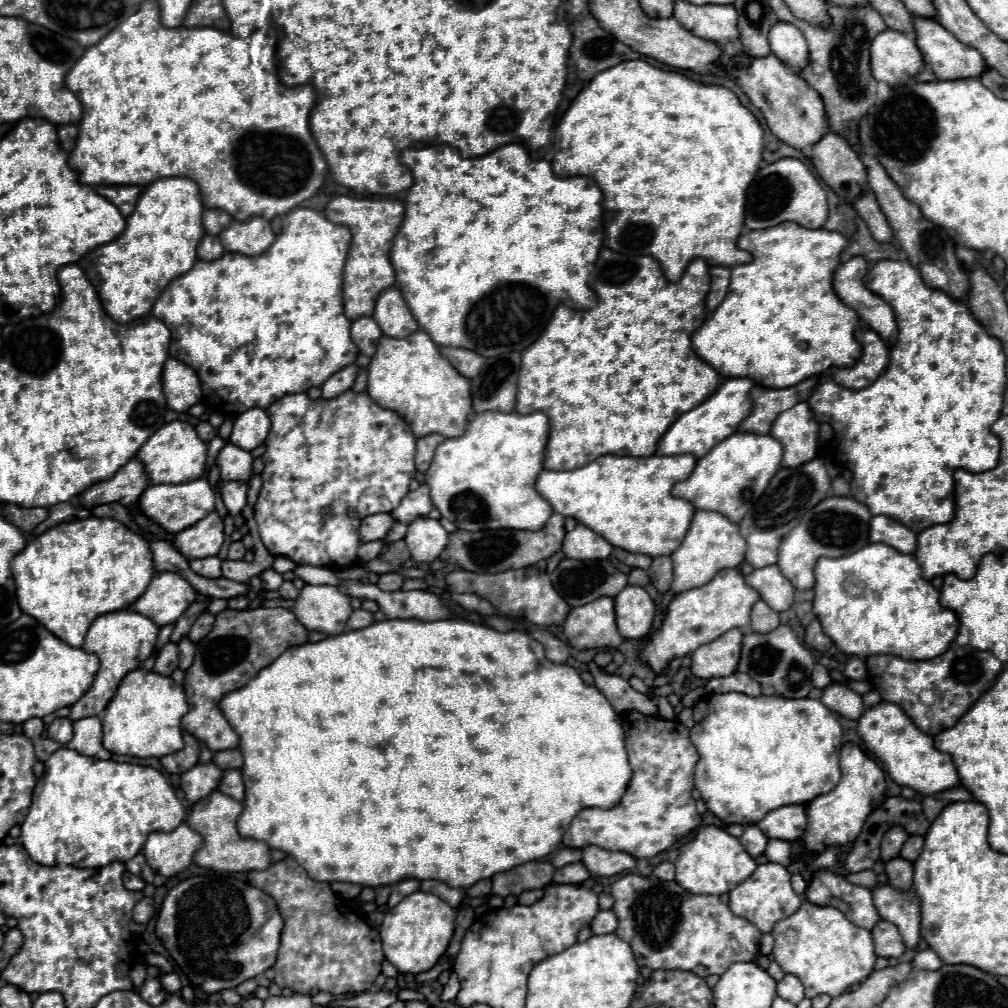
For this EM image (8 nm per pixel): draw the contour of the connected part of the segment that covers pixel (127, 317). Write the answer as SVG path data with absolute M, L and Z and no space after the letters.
M164 177L140 193L126 229L114 241L96 247L78 261L94 285L104 311L118 323L130 323L150 313L168 281L186 273L196 261L196 245L204 235L202 201L196 183L186 177Z

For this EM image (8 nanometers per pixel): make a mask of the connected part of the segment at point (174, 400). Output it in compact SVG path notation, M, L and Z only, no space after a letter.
M168 359L164 363L162 373L162 389L166 395L166 403L174 411L188 411L192 405L196 405L202 397L200 381L188 365L176 359Z

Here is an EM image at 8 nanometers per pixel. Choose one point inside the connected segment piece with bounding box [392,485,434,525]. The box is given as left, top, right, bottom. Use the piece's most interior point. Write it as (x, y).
(417, 503)

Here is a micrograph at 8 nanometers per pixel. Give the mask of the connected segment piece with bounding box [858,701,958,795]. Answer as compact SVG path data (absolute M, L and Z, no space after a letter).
M880 701L878 705L866 709L858 719L858 735L862 737L866 749L884 763L886 771L898 785L912 787L922 795L934 795L958 785L958 773L950 755L934 749L932 737L916 729L896 703Z

